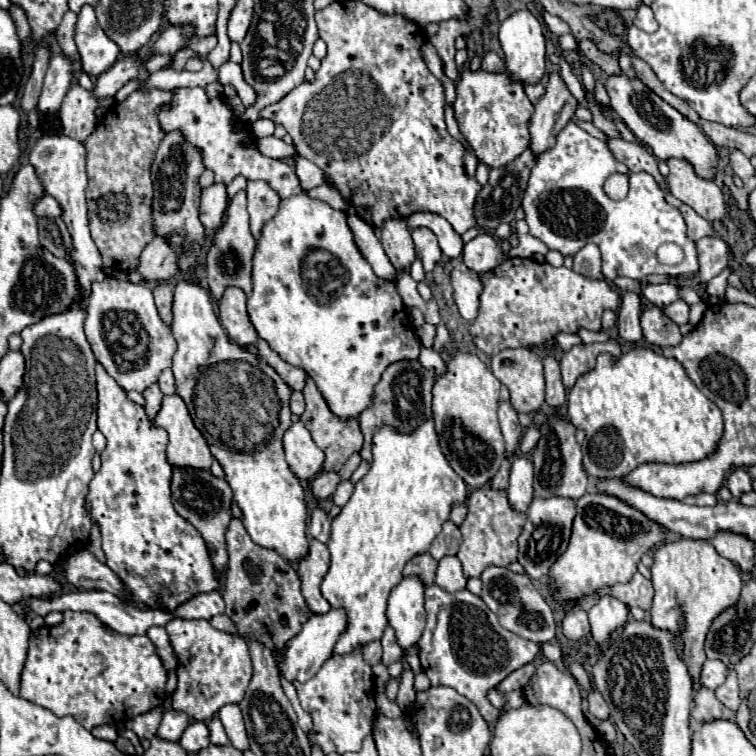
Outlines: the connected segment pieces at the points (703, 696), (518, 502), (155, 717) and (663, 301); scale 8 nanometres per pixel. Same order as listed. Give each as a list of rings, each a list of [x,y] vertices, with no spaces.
[[[698,688],[694,694],[694,708],[692,708],[692,718],[698,722],[708,722],[708,720],[720,720],[732,718],[732,712],[714,696],[712,690],[708,688]]]
[[[518,456],[512,462],[510,470],[510,486],[508,486],[508,500],[510,506],[518,512],[526,512],[532,498],[534,498],[534,468],[532,460]]]
[[[158,706],[156,710],[150,710],[146,714],[140,714],[136,718],[130,718],[126,722],[126,728],[134,730],[138,734],[138,738],[152,738],[160,726],[160,720],[162,720],[162,714],[164,714],[164,706]]]
[[[654,284],[654,286],[646,286],[644,290],[641,290],[641,295],[646,296],[654,306],[664,308],[680,298],[680,288],[672,284]]]

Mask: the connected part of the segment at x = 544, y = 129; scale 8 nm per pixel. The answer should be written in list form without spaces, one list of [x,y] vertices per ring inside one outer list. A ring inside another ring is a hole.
[[[550,72],[544,96],[534,104],[534,114],[530,118],[530,142],[532,152],[540,154],[548,150],[556,134],[572,120],[578,100],[568,90],[560,72]]]

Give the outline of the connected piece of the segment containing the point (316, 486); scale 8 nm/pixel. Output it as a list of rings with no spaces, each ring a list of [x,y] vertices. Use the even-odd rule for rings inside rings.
[[[322,470],[314,478],[314,482],[312,482],[312,492],[314,492],[314,496],[318,500],[324,500],[324,498],[328,498],[336,490],[338,482],[340,482],[340,474],[338,472],[326,472],[326,470]]]

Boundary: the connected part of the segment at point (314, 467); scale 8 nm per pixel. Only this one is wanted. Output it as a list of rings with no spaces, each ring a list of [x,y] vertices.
[[[292,418],[292,426],[284,432],[282,442],[286,450],[286,462],[300,480],[312,480],[322,470],[324,452],[314,444],[300,418]]]

